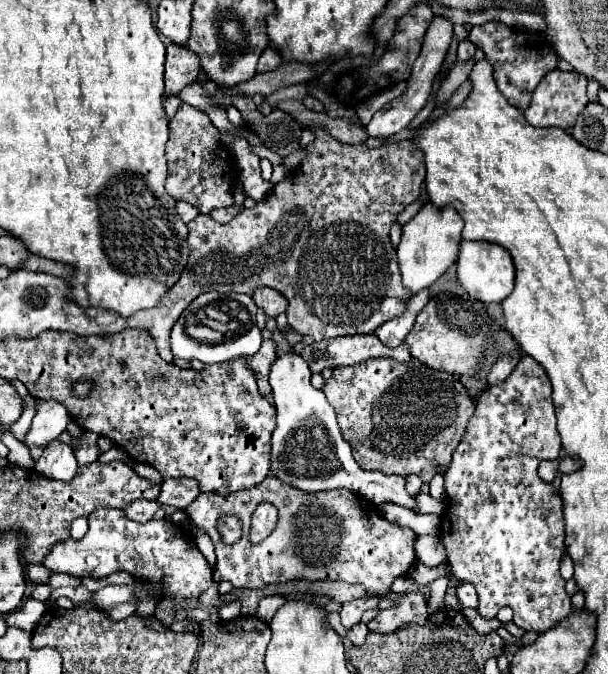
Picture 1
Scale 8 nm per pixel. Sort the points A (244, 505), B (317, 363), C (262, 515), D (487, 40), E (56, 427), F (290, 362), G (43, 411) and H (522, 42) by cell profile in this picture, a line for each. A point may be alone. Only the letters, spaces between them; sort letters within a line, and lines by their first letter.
A
B
C
D H
E G
F

